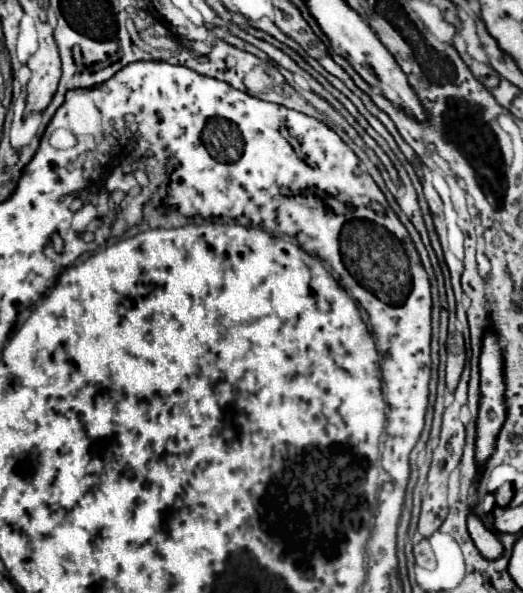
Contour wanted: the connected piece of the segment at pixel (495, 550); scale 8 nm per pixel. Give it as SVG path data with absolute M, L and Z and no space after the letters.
M476 516L468 518L468 532L470 532L476 548L482 552L482 556L486 556L486 560L496 560L498 556L502 556L502 552L504 552L502 542L498 540L498 536L494 532L486 530Z

